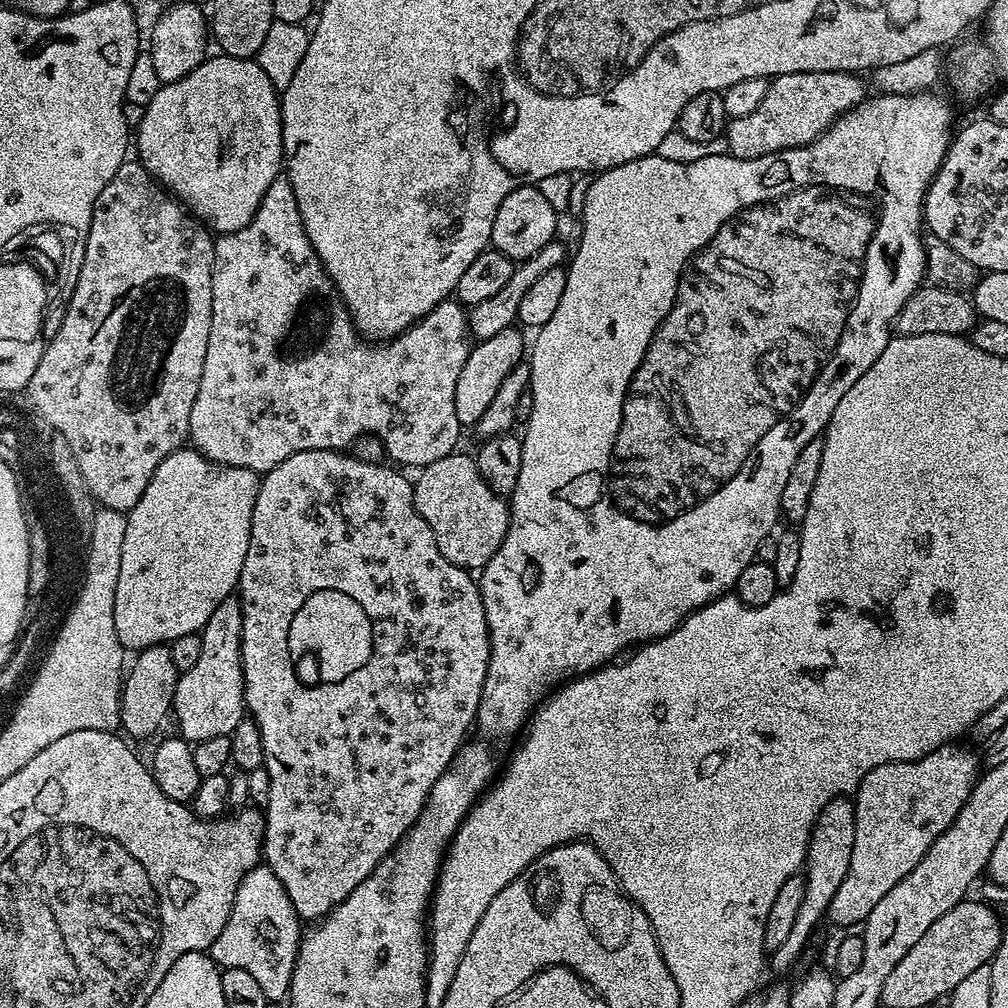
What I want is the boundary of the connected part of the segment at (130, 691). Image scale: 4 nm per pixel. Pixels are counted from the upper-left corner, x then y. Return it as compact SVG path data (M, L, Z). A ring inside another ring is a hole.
M155 644L139 649L135 653L136 661L133 664L131 661L123 677L120 693L120 728L123 735L133 741L144 740L147 736L154 735L163 726L164 719L169 719L174 690L181 674L174 666L174 658L170 658L170 652L168 644Z

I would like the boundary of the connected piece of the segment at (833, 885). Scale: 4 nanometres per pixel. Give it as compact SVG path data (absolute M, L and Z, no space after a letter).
M836 796L820 811L808 839L808 852L804 856L803 877L805 893L801 906L795 915L794 926L782 943L770 952L770 968L776 972L788 972L804 950L808 939L816 932L816 927L825 923L831 899L842 886L846 870L850 870L850 854L854 850L855 803L848 796Z

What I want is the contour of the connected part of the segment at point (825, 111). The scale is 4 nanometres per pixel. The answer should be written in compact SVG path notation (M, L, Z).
M799 72L775 77L768 85L766 98L751 114L728 121L728 152L749 160L812 144L838 117L866 98L860 80L854 72Z

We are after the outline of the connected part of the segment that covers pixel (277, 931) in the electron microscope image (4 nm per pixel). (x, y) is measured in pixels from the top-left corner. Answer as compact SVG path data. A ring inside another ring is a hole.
M295 915L292 920L231 920L215 939L208 954L221 969L234 968L246 970L257 980L258 986L270 1002L283 1001L287 995L293 970L299 956L302 939L302 922Z

